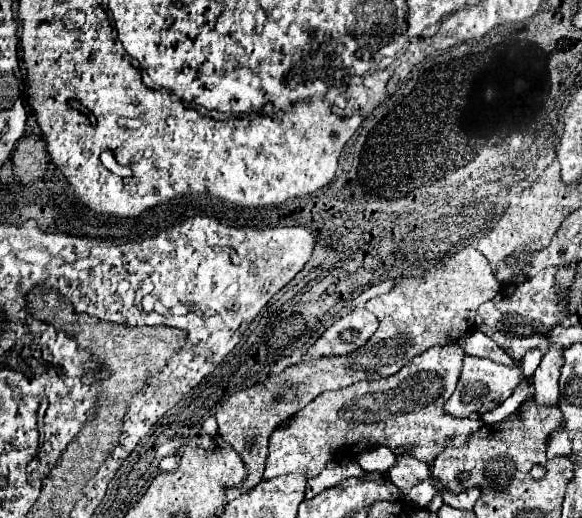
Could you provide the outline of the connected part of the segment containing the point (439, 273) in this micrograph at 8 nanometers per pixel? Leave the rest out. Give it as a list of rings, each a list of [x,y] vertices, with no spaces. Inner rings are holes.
[[[469,247],[469,253],[467,249],[461,249],[451,257],[451,267],[445,265],[433,269],[423,277],[399,277],[393,291],[367,301],[365,309],[377,315],[379,329],[361,349],[357,349],[357,353],[299,361],[295,367],[287,367],[281,375],[267,377],[263,383],[233,393],[225,403],[219,405],[215,417],[219,423],[219,437],[243,457],[249,469],[249,477],[241,489],[229,489],[229,501],[239,497],[243,491],[253,489],[261,481],[267,457],[267,439],[277,429],[279,421],[283,423],[287,417],[295,415],[323,389],[347,387],[363,379],[389,377],[397,373],[401,365],[409,363],[415,355],[421,355],[435,345],[457,343],[461,337],[465,337],[465,333],[473,333],[477,307],[493,299],[499,289],[501,283],[495,279],[491,265],[483,253],[479,253],[475,247]]]

